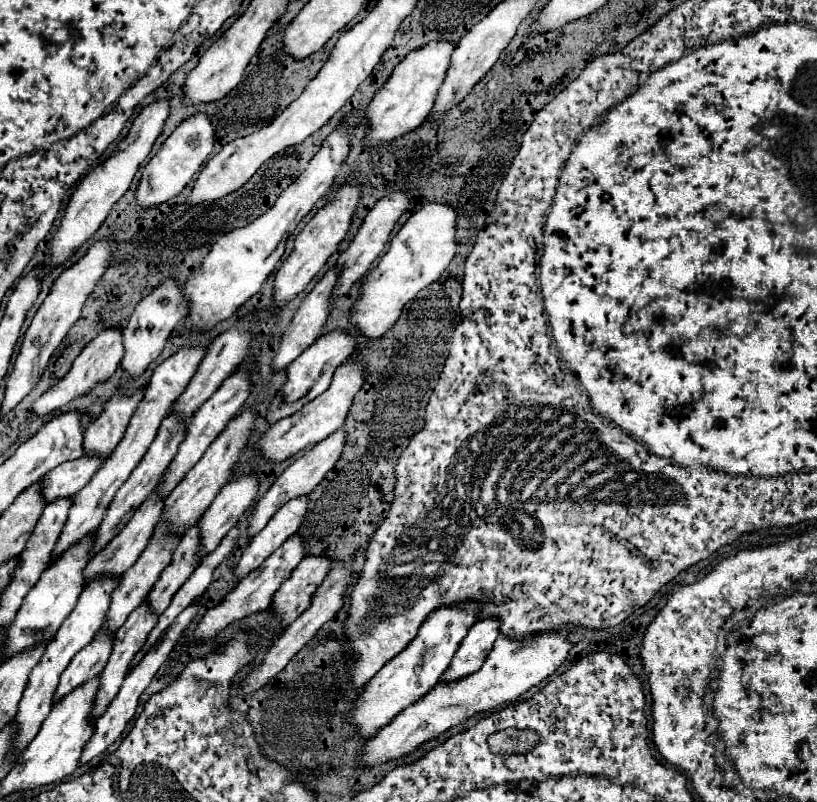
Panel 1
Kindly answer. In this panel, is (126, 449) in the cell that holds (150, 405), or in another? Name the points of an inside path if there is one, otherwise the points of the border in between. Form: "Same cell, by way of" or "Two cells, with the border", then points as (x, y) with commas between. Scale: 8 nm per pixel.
Same cell, by way of (133, 448)

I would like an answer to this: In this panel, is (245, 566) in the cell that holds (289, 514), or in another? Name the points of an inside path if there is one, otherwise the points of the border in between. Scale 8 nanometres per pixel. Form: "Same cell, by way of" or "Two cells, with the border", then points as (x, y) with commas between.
Same cell, by way of (268, 533), (245, 563)

